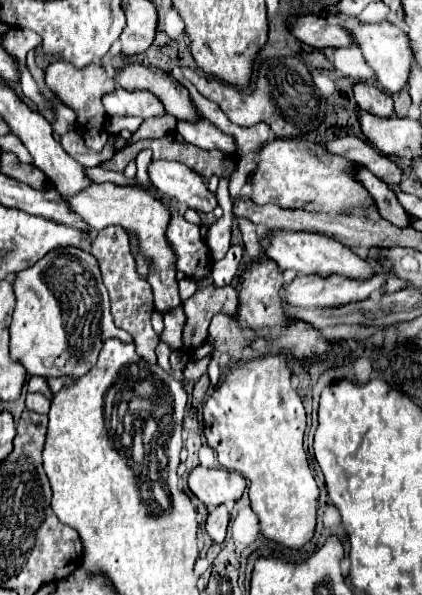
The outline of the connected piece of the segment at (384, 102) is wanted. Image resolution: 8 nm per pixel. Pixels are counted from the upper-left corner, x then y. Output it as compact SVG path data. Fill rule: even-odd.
M354 84L354 98L358 102L358 108L364 112L370 112L380 118L392 118L394 104L388 94L384 94L380 88L370 84Z

